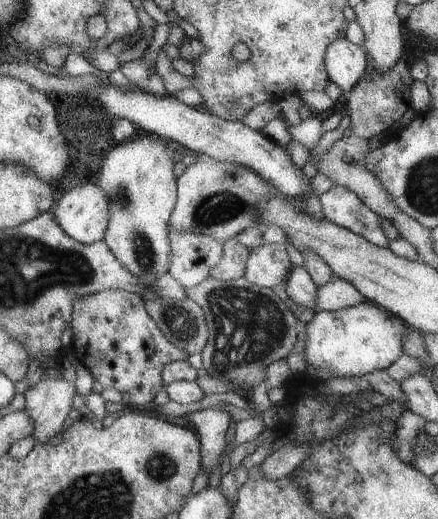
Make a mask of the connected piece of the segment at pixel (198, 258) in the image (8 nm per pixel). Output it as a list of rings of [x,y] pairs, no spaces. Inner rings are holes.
[[[169,231],[168,273],[183,288],[198,285],[222,257],[222,243],[206,234]]]

